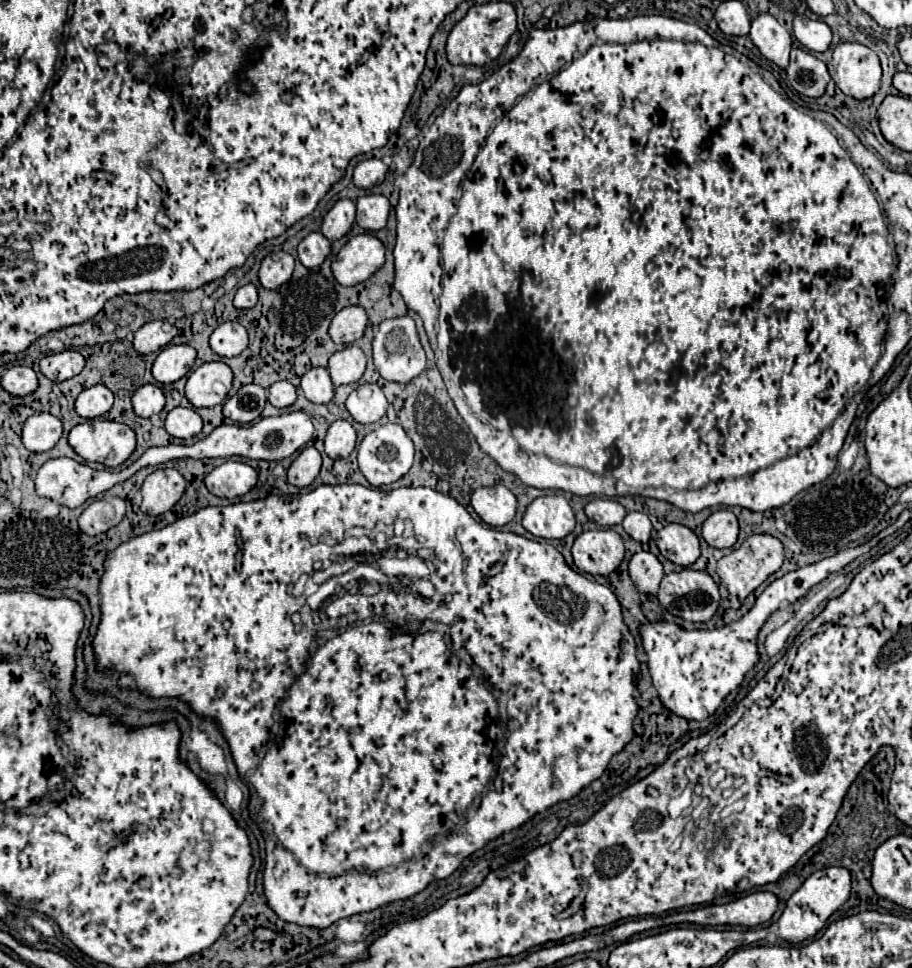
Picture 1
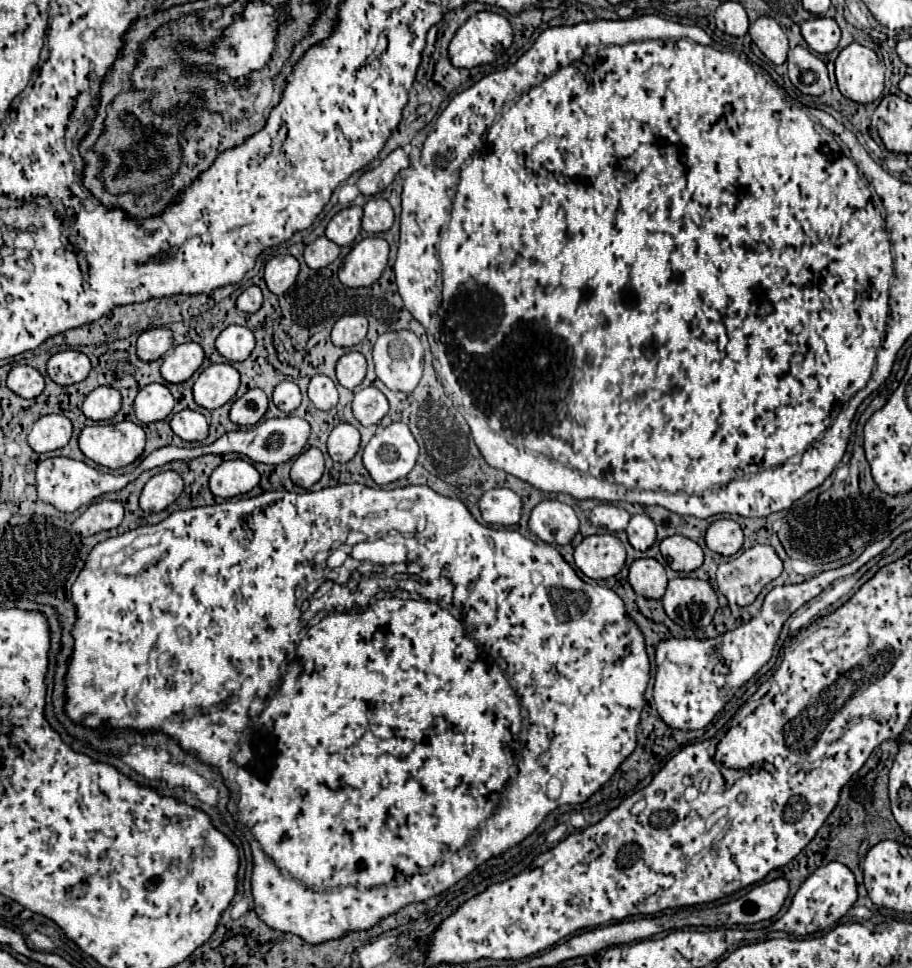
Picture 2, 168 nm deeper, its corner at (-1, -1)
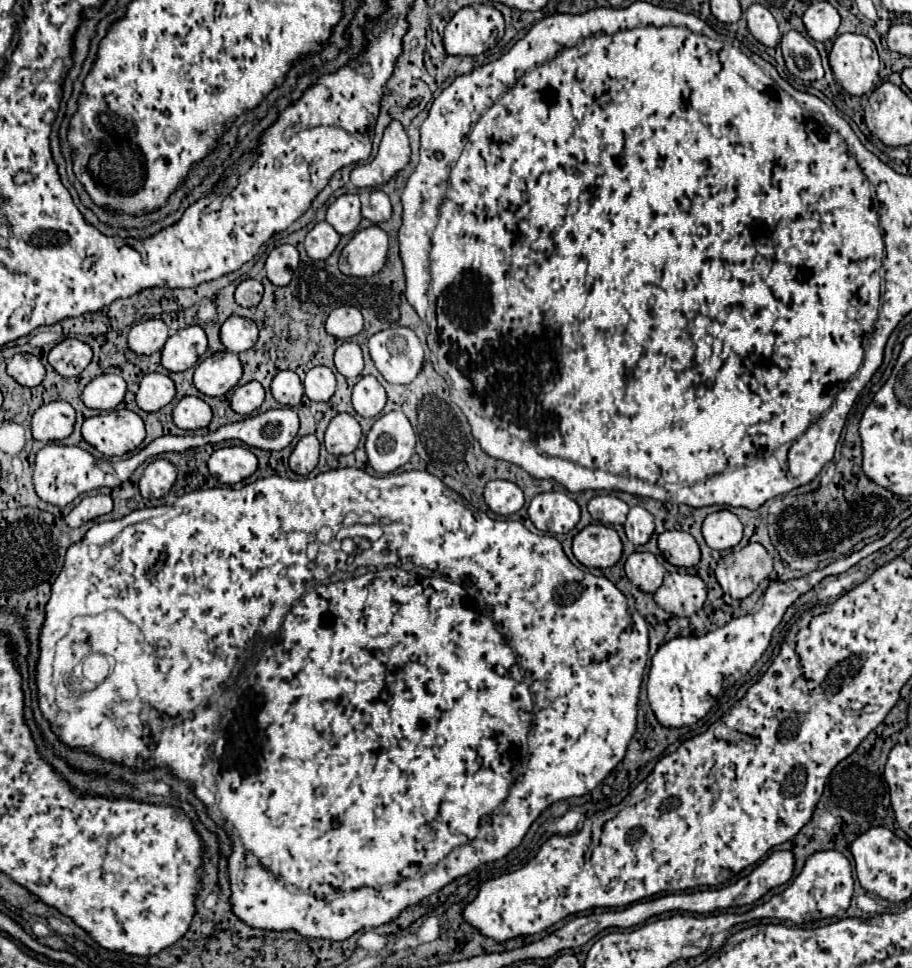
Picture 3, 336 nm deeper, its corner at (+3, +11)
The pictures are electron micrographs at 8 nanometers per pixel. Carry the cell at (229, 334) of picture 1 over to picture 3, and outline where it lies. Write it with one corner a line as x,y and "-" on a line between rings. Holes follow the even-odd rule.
231,316
223,322
219,338
227,350
239,354
243,350
249,350
255,344
257,334
259,334
259,328
253,320
247,320
241,316

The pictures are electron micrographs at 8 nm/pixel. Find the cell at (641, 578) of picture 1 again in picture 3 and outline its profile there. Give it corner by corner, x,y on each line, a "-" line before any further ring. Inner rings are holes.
633,552
625,562
627,578
643,592
655,592
663,584
665,568
651,552

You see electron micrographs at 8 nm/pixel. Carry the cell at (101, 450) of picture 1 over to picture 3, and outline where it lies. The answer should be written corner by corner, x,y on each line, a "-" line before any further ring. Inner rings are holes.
111,410
83,422
83,440
105,456
125,456
145,438
143,420
131,410

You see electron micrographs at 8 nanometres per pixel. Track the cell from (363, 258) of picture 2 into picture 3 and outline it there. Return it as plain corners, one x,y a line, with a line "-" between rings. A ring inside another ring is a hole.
379,226
357,232
343,248
339,270
349,276
373,276
387,260
387,234

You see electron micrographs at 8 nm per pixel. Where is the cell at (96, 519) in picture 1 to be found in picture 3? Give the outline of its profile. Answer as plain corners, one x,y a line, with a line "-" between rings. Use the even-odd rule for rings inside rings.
95,494
95,496
85,496
67,516
65,522
69,526
83,526
89,520
95,520
99,516
105,516
113,510
113,500
111,496
103,496
103,494

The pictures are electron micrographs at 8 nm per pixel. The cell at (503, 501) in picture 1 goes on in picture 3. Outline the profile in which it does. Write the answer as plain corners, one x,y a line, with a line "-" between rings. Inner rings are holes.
491,480
485,486
483,498
487,506
499,516
509,516
523,508
523,492
509,480

